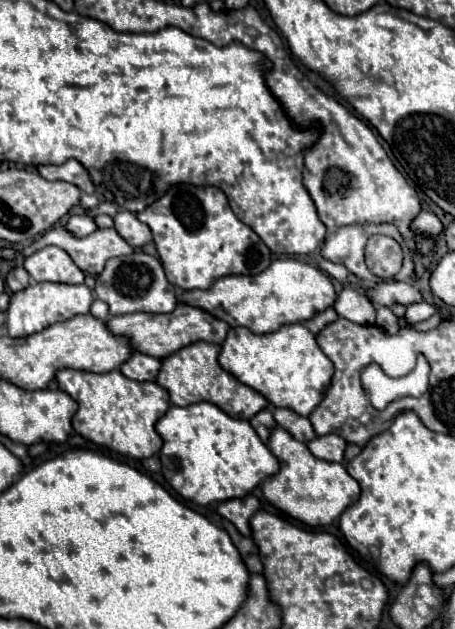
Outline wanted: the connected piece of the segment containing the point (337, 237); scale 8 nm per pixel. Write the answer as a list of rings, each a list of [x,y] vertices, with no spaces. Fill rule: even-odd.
[[[366,223],[366,225],[340,227],[340,229],[336,229],[336,231],[332,231],[332,233],[326,235],[326,239],[324,239],[322,247],[320,247],[320,255],[322,255],[324,259],[330,259],[332,263],[342,263],[350,273],[354,273],[358,279],[362,279],[362,281],[366,281],[366,283],[378,283],[378,277],[376,277],[376,275],[366,267],[366,263],[364,263],[364,245],[366,245],[368,237],[378,235],[378,233],[388,235],[388,237],[396,239],[396,241],[402,245],[402,249],[404,249],[404,265],[402,265],[402,269],[400,269],[400,273],[398,273],[398,281],[410,279],[410,275],[412,275],[412,271],[414,271],[414,263],[412,263],[412,253],[410,253],[408,241],[402,239],[402,235],[398,233],[398,229],[396,229],[394,225],[388,225],[388,223],[382,223],[382,225],[368,225],[368,223]]]

